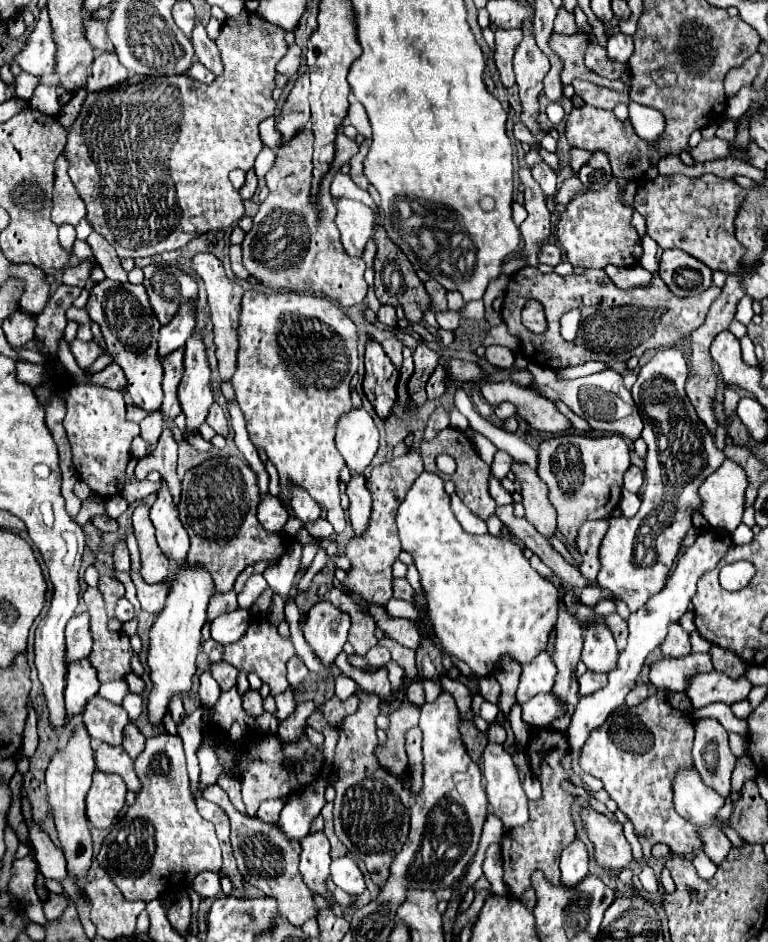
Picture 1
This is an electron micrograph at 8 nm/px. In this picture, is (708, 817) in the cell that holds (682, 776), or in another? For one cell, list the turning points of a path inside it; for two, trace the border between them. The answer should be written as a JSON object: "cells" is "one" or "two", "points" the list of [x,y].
{"cells":"one","points":[[690,799]]}

